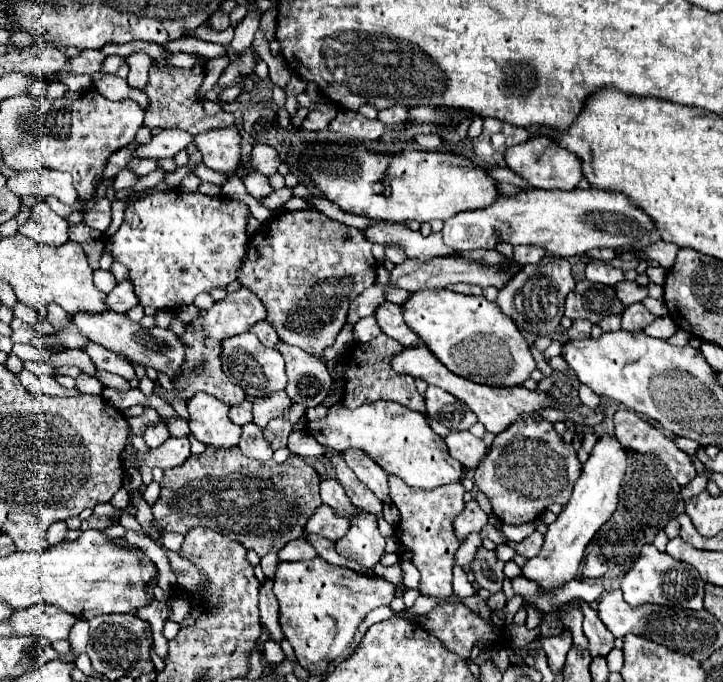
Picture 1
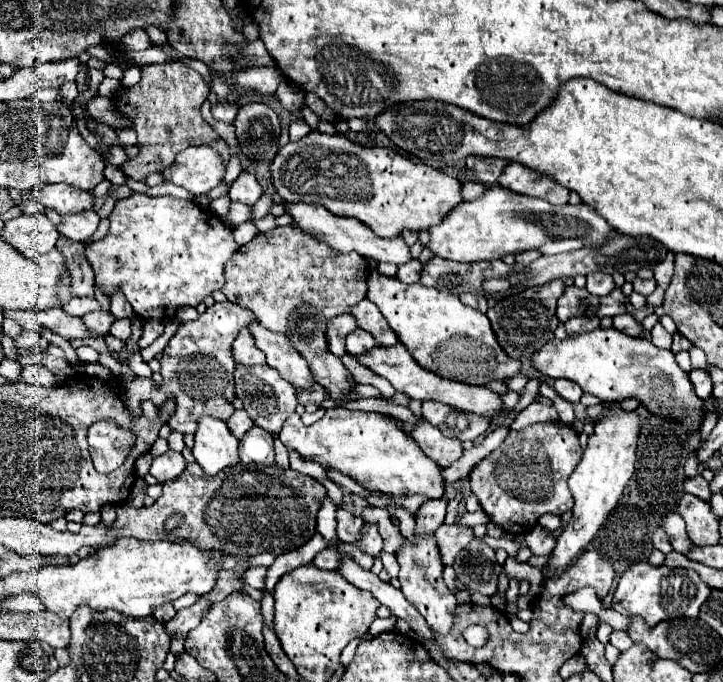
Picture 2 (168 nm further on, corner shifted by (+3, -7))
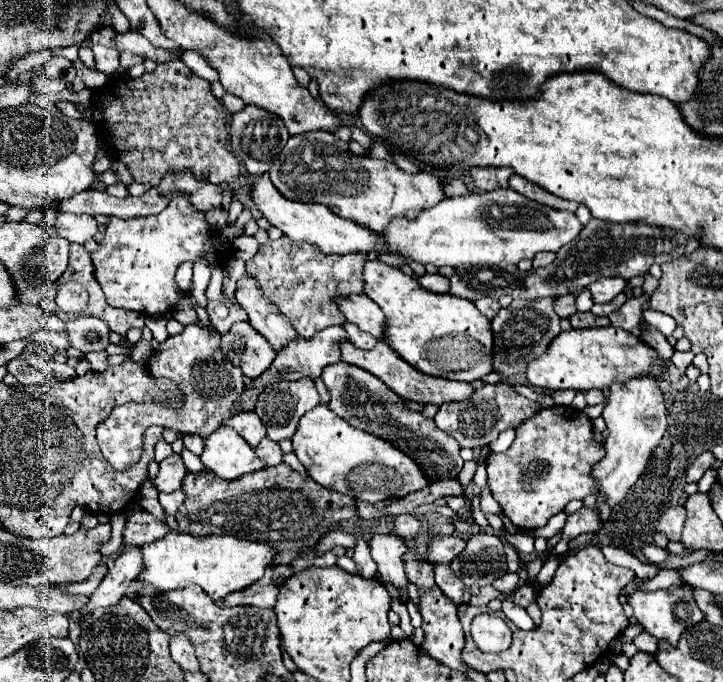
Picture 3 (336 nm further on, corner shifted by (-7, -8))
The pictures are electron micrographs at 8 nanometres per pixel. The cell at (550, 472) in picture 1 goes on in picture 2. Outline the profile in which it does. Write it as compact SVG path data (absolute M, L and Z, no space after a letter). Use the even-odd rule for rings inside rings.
M536 423L522 431L510 431L504 443L472 469L470 487L492 523L506 533L524 535L536 527L540 515L562 515L572 509L574 501L566 481L580 457L580 441L572 427L564 423Z

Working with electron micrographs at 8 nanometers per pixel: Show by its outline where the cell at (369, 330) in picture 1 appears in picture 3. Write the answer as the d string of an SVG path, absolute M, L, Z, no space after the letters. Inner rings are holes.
M344 322L342 326L344 326L346 334L348 334L348 340L350 340L356 348L372 350L372 346L376 346L376 344L378 344L378 340L376 340L376 338L372 338L372 334L358 330L358 326L352 326L350 322Z

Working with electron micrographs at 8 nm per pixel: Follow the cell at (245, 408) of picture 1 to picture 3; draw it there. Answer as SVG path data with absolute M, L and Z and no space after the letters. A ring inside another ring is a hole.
M244 412L244 414L232 416L228 420L224 420L222 425L234 428L252 448L256 448L260 444L260 440L266 436L266 428L254 412Z

